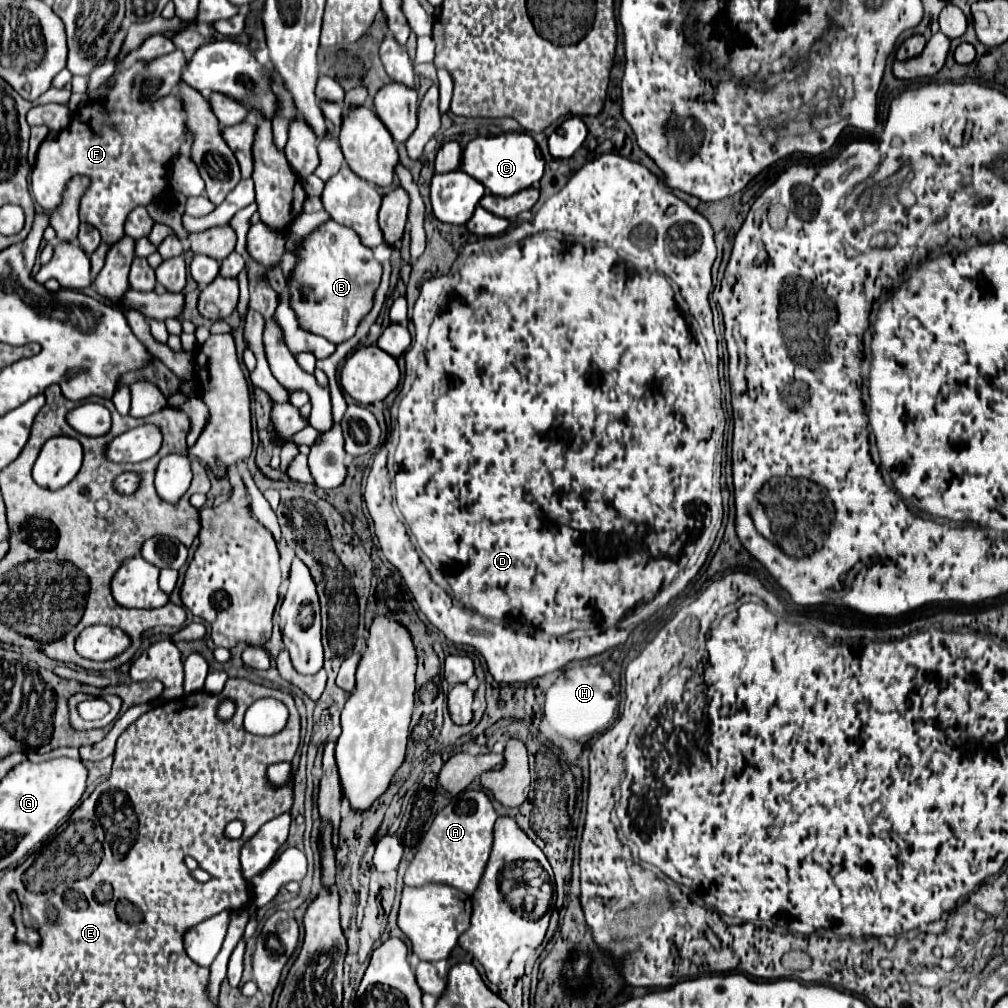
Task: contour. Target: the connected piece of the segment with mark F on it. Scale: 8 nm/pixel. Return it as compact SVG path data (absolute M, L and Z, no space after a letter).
M137 62L131 70L123 72L107 100L81 108L55 140L47 138L37 152L31 172L33 200L47 212L61 202L67 180L75 174L89 176L91 186L81 198L79 208L81 222L93 224L107 244L117 242L125 234L123 224L133 208L147 206L153 198L167 198L167 162L187 142L185 114L175 94L157 102L139 102L131 94L131 78L143 66L145 62Z

